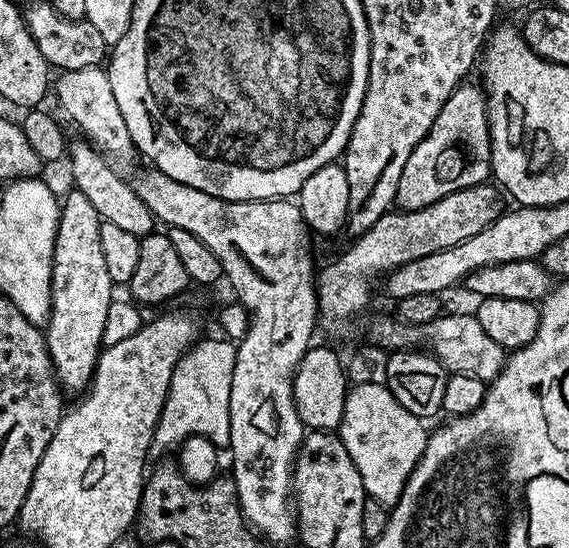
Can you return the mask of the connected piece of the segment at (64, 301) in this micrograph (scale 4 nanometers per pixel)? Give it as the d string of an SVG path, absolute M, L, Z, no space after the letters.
M71 189L69 193L60 202L50 285L50 319L46 322L44 333L59 387L63 391L82 392L94 377L104 342L104 324L110 320L111 303L116 298L116 283L108 276L108 263L104 261L104 252L100 249L102 219L84 192Z

